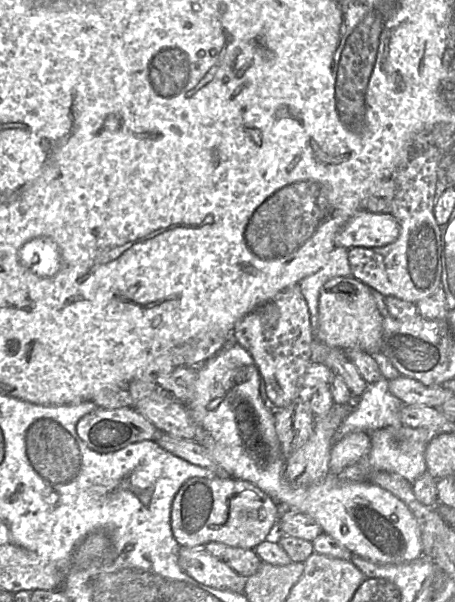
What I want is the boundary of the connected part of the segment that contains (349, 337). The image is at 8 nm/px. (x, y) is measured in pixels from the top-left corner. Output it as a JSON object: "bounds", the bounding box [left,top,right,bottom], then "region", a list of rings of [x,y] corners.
{"bounds":[315,276,384,355],"region":[[[352,276],[328,280],[320,290],[315,337],[331,348],[357,349],[369,355],[380,353],[384,317],[377,308],[371,290]]]}

